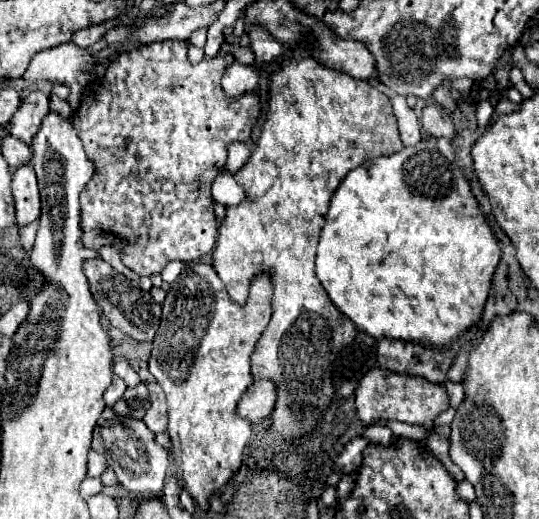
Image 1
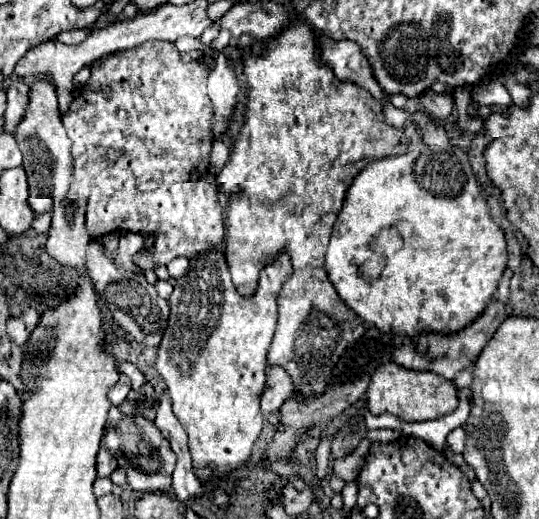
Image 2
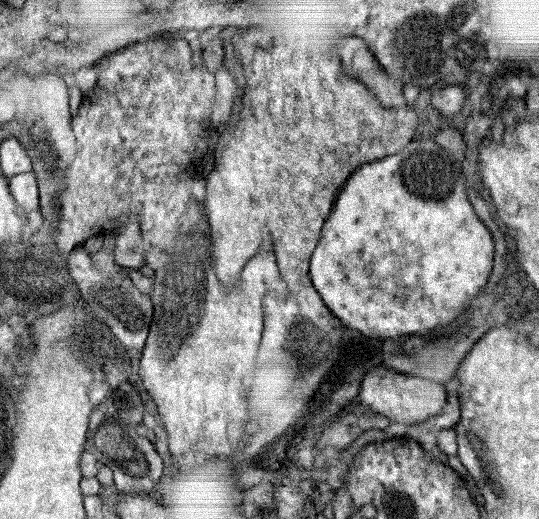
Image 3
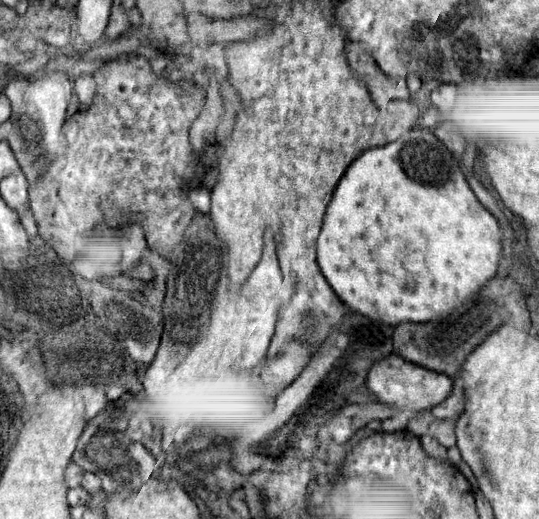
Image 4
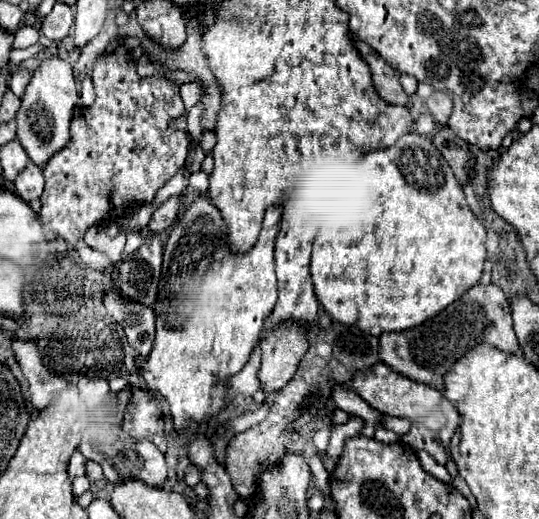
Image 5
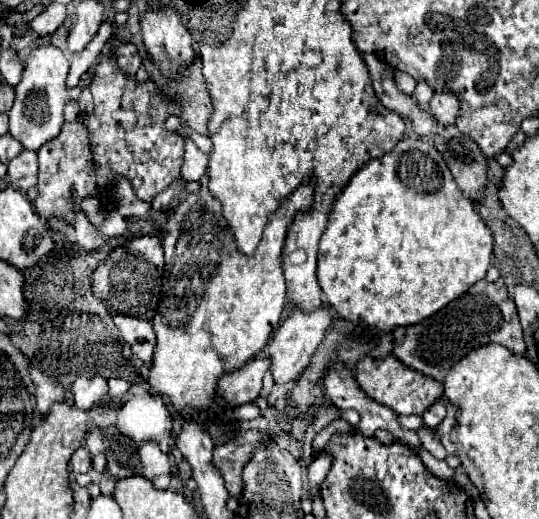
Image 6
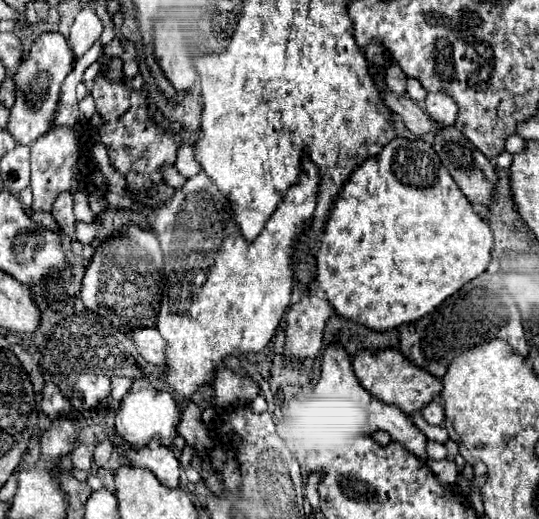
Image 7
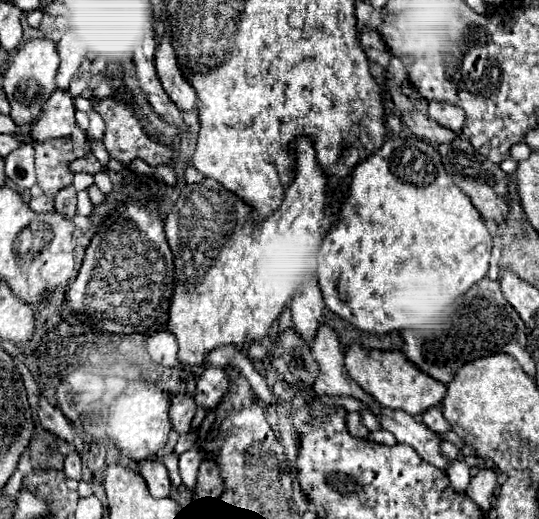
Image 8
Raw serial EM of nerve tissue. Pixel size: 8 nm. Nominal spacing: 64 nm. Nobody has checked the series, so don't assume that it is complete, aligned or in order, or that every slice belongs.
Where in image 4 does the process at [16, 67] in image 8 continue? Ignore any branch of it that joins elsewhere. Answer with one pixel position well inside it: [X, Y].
[37, 127]

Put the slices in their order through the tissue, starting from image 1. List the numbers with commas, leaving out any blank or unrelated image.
1, 2, 3, 4, 5, 6, 7, 8

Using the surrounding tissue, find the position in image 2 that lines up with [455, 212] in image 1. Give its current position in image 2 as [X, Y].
[466, 211]

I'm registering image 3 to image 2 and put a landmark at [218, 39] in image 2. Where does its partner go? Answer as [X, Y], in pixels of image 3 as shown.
[227, 30]

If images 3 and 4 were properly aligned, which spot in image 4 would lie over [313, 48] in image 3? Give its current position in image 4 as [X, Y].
[322, 53]

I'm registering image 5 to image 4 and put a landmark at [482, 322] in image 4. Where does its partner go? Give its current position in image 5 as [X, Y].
[464, 330]

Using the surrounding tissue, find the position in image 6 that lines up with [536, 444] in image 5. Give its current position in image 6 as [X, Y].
[538, 435]

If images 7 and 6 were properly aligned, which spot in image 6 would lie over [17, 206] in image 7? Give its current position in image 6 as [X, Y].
[25, 203]

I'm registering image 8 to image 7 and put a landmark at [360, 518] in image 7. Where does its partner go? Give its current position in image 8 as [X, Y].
[364, 516]

